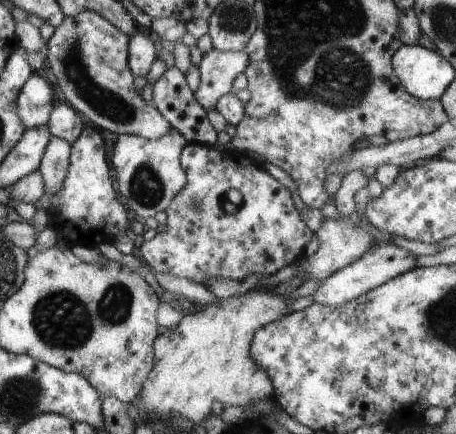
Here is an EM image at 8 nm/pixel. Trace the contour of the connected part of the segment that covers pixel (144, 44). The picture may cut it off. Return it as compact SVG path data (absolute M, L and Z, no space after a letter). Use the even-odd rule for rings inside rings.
M140 28L129 37L127 65L134 77L146 77L159 56L159 46L152 43L148 34Z

